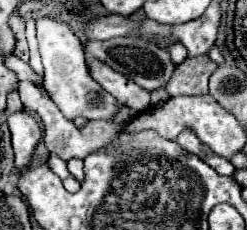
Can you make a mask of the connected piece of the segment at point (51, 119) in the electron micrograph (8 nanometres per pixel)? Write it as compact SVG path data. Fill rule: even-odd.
M19 81L19 95L21 95L21 101L27 109L39 113L41 121L43 121L43 137L45 137L45 147L59 155L63 161L69 161L71 157L87 157L87 153L91 151L99 151L101 147L105 147L115 135L117 135L117 127L113 123L107 123L107 121L87 121L87 125L83 129L77 129L71 121L65 121L61 111L55 107L55 103L51 103L49 97L43 97L39 93L39 89L31 83L31 81Z

